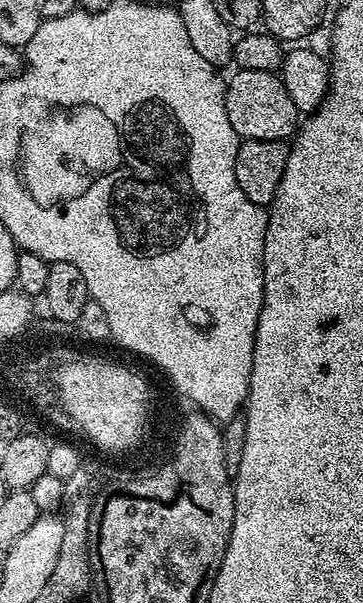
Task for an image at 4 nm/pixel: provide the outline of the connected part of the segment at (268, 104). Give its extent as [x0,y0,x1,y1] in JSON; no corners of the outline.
[226,69,300,141]

